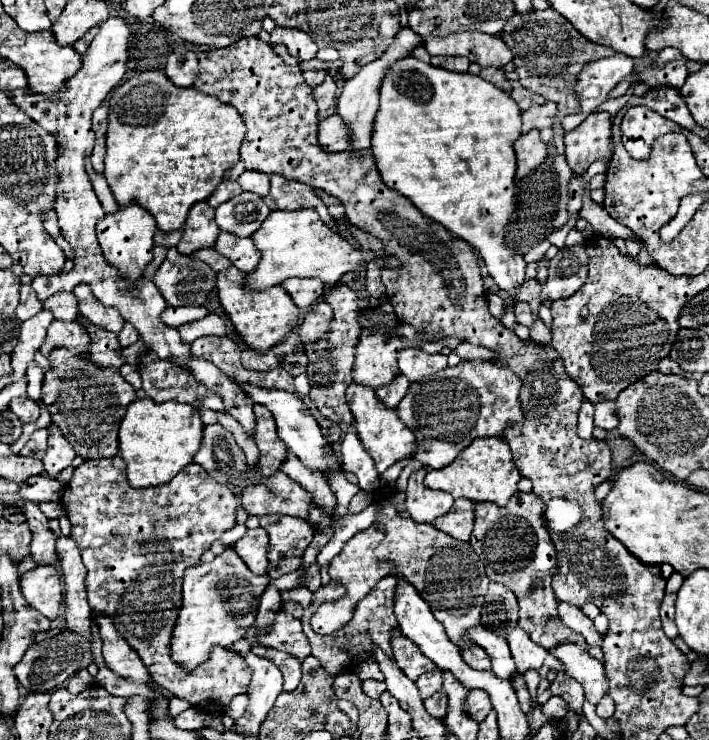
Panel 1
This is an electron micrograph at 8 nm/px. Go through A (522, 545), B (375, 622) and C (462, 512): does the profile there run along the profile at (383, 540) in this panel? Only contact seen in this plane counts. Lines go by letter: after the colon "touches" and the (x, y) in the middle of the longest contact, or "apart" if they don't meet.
A: touches (480, 560)
B: touches (341, 599)
C: touches (448, 534)

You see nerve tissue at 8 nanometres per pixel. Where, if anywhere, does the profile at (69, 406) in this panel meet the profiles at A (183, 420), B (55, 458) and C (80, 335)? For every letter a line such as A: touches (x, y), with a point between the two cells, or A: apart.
A: touches (120, 424)
B: touches (65, 437)
C: touches (68, 351)

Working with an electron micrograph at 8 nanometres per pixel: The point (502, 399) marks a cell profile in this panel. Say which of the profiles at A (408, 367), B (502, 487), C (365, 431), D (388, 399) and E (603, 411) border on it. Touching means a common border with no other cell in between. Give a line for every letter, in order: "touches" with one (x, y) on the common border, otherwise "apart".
A: touches (429, 377)
B: touches (462, 450)
C: touches (408, 428)
D: touches (404, 396)
E: apart

